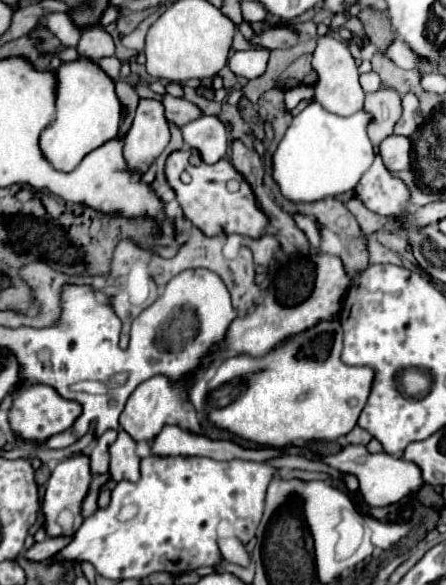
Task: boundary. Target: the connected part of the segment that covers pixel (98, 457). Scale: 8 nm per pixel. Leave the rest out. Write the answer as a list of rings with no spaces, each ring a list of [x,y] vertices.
[[[107,430],[103,436],[97,438],[95,448],[91,452],[91,472],[93,474],[105,474],[109,470],[109,446],[115,442],[117,430]]]

